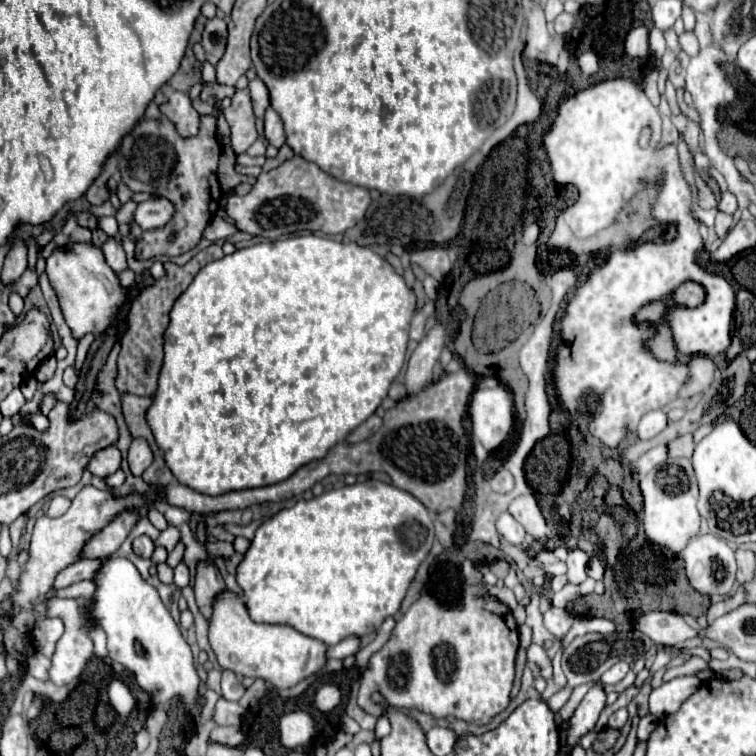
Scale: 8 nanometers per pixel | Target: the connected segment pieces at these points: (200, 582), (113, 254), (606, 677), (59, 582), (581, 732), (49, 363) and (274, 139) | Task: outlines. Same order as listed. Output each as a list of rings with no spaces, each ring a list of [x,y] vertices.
[[[199,560],[195,568],[195,598],[205,618],[211,616],[213,598],[223,590],[225,590],[225,584],[217,566],[209,560]]]
[[[109,238],[103,246],[103,254],[105,254],[105,260],[107,264],[119,274],[123,270],[127,270],[127,258],[125,258],[125,250],[119,242],[115,242],[113,238]]]
[[[617,662],[615,666],[611,666],[603,676],[601,682],[603,684],[617,684],[619,680],[623,680],[623,676],[629,672],[629,666],[625,662]]]
[[[107,558],[79,560],[79,562],[67,566],[63,572],[59,572],[59,576],[55,578],[55,584],[53,586],[59,590],[59,588],[67,588],[73,582],[95,578],[95,572],[99,572],[99,568],[103,568],[103,560],[107,560]]]
[[[601,682],[593,684],[589,688],[589,692],[585,694],[585,698],[581,700],[581,704],[577,706],[577,710],[573,712],[571,718],[571,730],[561,732],[561,742],[567,742],[571,746],[575,746],[579,742],[581,736],[585,736],[597,722],[601,710],[607,704],[607,694]]]
[[[51,354],[51,356],[47,356],[47,360],[43,360],[41,364],[39,364],[39,368],[37,368],[37,380],[39,382],[45,382],[45,380],[49,380],[51,376],[53,376],[53,372],[55,372],[55,364],[57,364],[57,360],[55,360],[55,356]]]
[[[269,108],[265,112],[265,138],[275,148],[281,148],[285,144],[285,128],[283,128],[283,122],[281,122],[279,114],[273,108]]]

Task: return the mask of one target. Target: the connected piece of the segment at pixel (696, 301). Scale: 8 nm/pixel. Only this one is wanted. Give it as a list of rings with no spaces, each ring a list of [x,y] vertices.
[[[685,282],[675,290],[673,300],[677,304],[683,304],[683,306],[699,306],[705,300],[705,292],[703,292],[703,288],[699,284]]]

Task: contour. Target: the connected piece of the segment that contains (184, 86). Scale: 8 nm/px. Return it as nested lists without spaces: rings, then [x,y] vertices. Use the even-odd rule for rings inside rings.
[[[189,44],[187,52],[185,52],[185,58],[181,62],[181,68],[179,72],[169,80],[171,88],[173,90],[179,90],[179,92],[189,92],[195,84],[201,82],[201,68],[197,68],[197,58],[193,54],[193,46]]]

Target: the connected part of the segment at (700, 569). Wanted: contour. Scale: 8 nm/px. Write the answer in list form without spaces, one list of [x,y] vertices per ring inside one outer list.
[[[697,536],[693,538],[687,548],[683,550],[683,560],[685,560],[685,570],[691,586],[705,594],[705,596],[727,596],[735,584],[735,574],[737,574],[737,562],[735,562],[735,552],[733,548],[717,538],[717,536]]]

